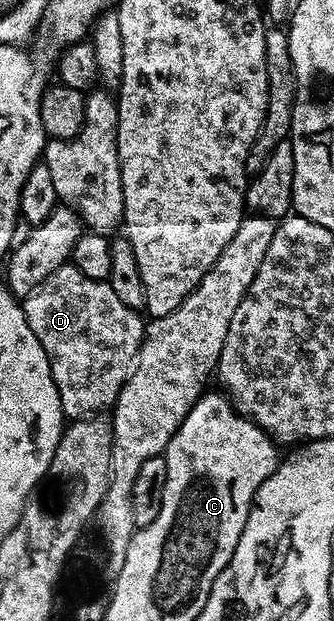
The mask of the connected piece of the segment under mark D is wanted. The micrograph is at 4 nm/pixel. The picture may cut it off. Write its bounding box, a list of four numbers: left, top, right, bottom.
[22,263,143,419]

